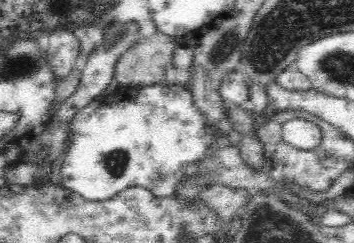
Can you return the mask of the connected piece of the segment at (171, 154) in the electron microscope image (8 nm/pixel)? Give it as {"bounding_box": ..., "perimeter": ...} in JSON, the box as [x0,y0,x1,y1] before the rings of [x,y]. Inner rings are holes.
{"bounding_box":[60,77,224,202],"perimeter":[[[172,77],[165,82],[140,87],[140,90],[129,86],[123,90],[119,86],[111,95],[102,96],[78,111],[70,128],[72,145],[61,164],[60,184],[93,202],[110,200],[130,187],[144,187],[157,198],[166,198],[176,192],[188,168],[204,159],[224,137],[223,132],[213,128],[205,113],[196,107],[191,92],[180,87]]]}

